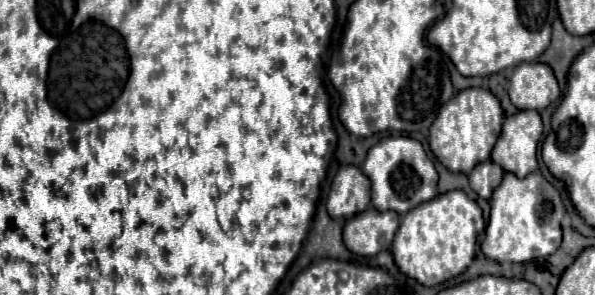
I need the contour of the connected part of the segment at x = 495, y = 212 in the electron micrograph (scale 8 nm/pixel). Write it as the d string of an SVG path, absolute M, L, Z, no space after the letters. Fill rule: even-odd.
M506 173L490 201L486 239L480 245L482 253L496 263L526 263L552 255L562 241L562 217L564 205L560 195L540 173L530 173L524 179Z

